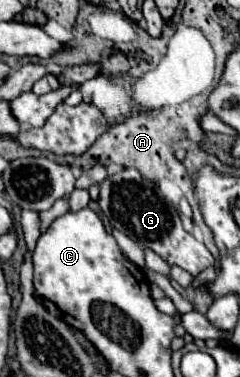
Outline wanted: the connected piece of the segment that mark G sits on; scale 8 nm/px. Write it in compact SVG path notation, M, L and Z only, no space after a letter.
M123 170L123 172L117 172L109 178L105 178L101 184L97 202L101 206L101 212L105 214L105 220L109 220L109 224L115 230L125 232L125 234L129 234L131 240L139 242L141 246L151 248L167 264L179 266L193 276L197 276L201 270L213 266L215 260L213 260L211 252L207 250L207 246L183 230L177 208L173 204L169 204L167 200L163 200L157 194L155 182L143 178L137 170Z

